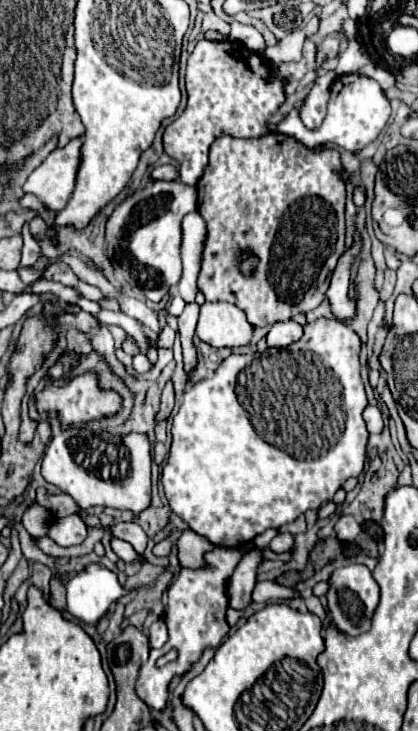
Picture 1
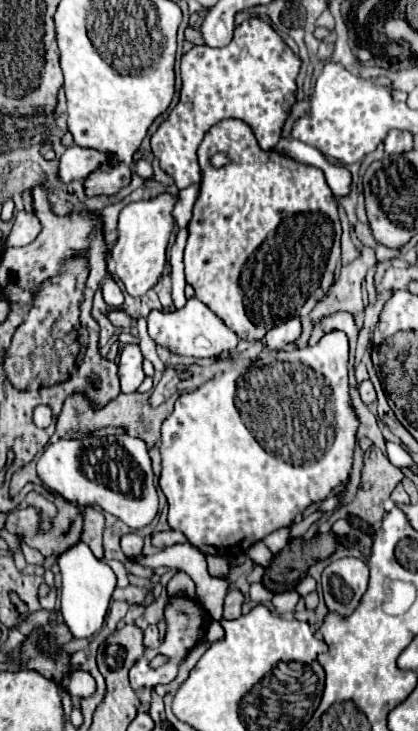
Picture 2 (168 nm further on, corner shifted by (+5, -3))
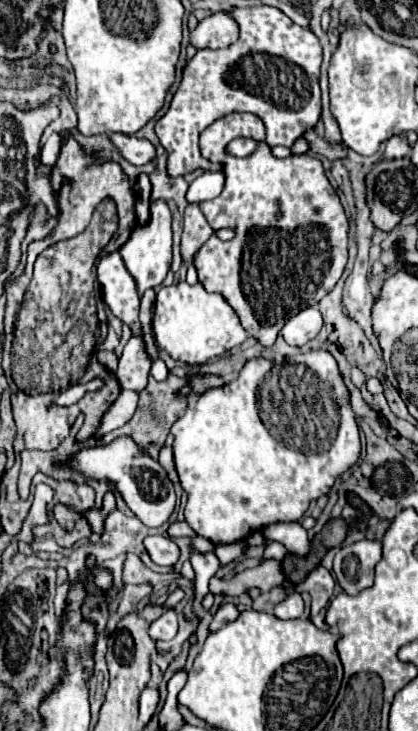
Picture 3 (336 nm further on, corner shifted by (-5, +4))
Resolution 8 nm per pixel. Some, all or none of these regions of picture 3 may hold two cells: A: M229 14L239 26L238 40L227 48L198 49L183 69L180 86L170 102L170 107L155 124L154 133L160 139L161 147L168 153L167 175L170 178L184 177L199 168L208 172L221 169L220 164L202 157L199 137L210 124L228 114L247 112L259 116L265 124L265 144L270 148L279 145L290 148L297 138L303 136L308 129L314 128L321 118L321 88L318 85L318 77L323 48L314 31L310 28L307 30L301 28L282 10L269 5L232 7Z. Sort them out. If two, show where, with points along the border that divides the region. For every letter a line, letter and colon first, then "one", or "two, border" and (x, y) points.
A: one

